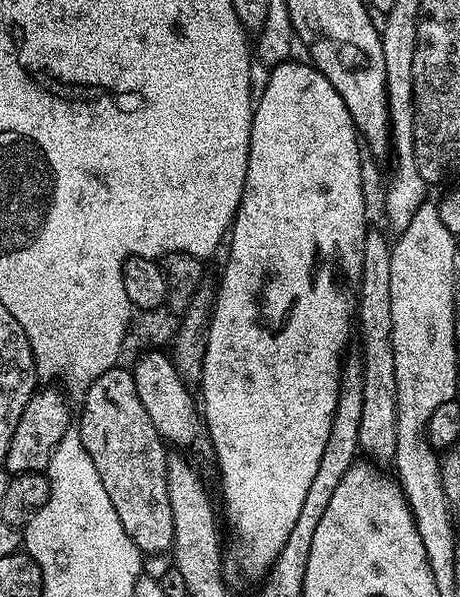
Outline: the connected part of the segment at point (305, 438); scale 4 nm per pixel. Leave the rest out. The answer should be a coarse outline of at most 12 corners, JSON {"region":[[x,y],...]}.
{"region":[[268,70],[199,382],[233,549],[295,528],[339,399],[363,145]]}

